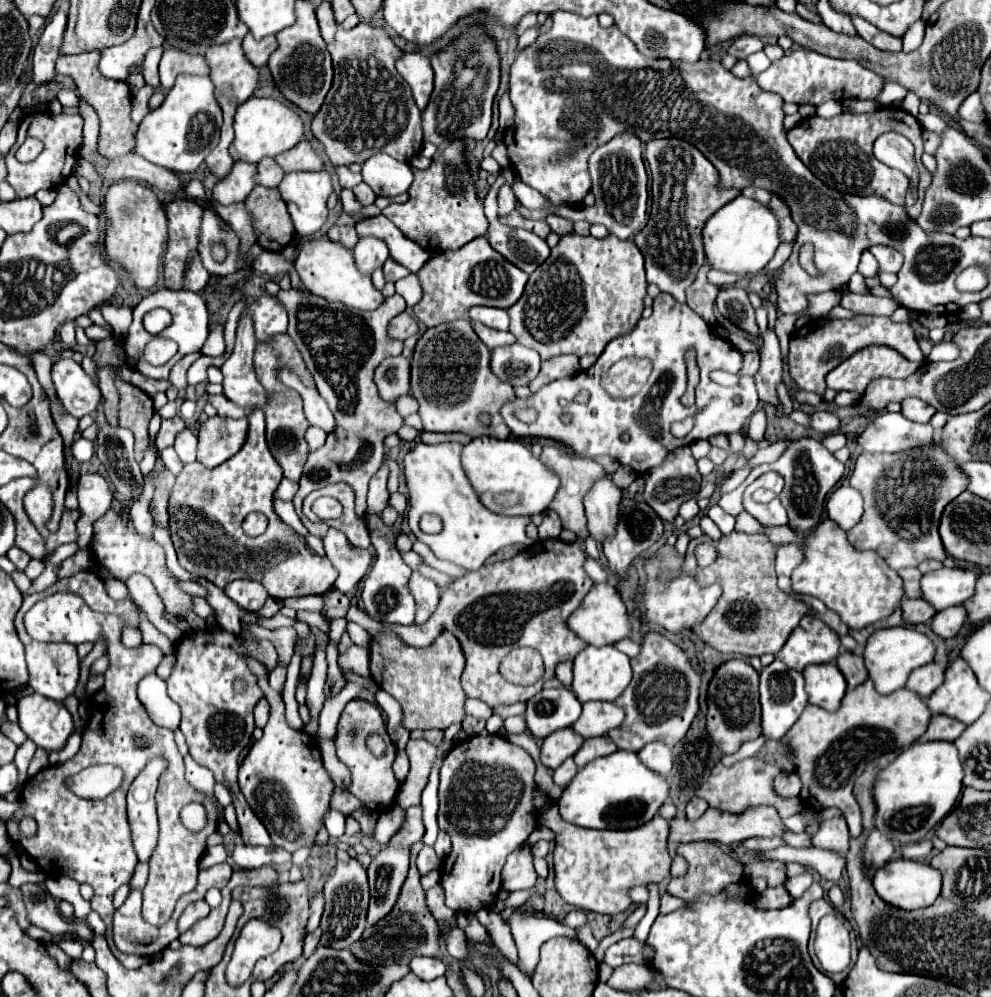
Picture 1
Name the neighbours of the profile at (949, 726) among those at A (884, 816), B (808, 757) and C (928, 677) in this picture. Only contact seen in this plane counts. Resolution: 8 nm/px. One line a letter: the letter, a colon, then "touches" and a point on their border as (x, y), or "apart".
A: touches (936, 740)
B: touches (926, 728)
C: apart

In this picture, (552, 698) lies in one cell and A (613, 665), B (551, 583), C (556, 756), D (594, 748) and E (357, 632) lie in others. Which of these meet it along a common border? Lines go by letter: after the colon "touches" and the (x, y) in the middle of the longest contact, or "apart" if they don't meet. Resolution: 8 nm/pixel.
A: touches (575, 694)
B: touches (533, 695)
C: touches (555, 731)
D: apart
E: apart

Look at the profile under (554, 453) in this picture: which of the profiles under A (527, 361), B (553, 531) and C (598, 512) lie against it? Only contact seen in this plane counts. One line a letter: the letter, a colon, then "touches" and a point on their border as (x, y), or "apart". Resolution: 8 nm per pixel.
A: apart
B: touches (558, 517)
C: touches (583, 503)

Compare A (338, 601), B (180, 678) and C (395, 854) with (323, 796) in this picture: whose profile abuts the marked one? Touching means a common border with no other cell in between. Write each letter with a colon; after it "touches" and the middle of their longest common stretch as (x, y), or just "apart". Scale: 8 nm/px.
A: apart
B: touches (250, 806)
C: apart

